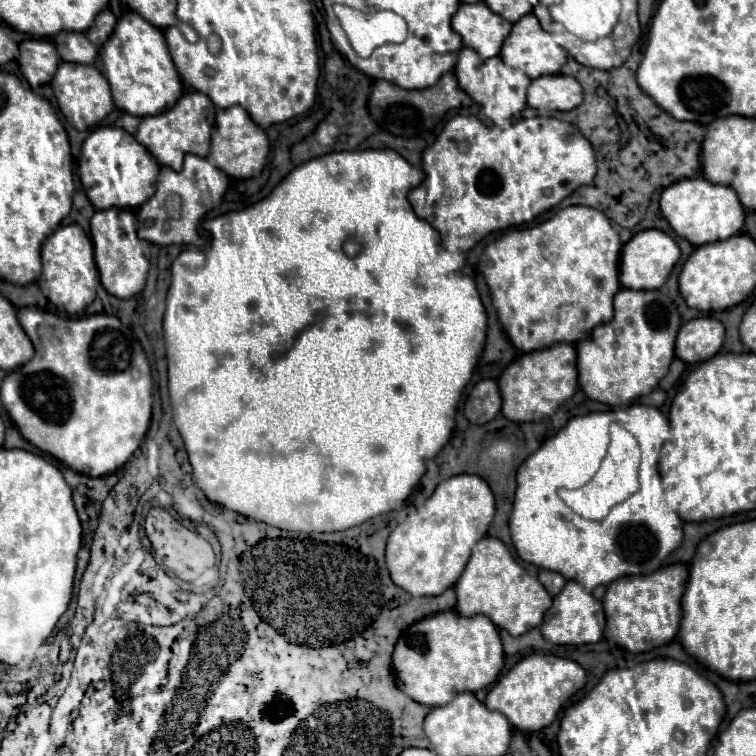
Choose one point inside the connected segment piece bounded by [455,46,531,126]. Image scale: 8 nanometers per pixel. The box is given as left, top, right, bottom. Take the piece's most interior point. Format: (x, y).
(499, 90)

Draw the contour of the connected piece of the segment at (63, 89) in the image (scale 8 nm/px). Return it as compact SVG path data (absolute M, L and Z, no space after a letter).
M61 62L57 68L57 76L51 82L53 92L57 96L61 114L65 116L65 120L77 128L77 130L87 130L93 124L101 122L111 110L113 110L113 98L109 92L109 82L105 80L105 76L89 64L73 64L73 62Z

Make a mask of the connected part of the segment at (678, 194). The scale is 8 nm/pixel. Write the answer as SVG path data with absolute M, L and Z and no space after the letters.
M687 178L679 180L671 186L667 186L661 194L661 214L667 218L671 228L687 238L693 246L727 240L729 236L735 236L743 228L743 206L729 186L711 184L705 178Z

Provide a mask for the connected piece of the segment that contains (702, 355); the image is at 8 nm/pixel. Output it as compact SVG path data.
M693 318L677 334L675 356L685 364L699 364L715 356L725 340L725 328L717 318Z

